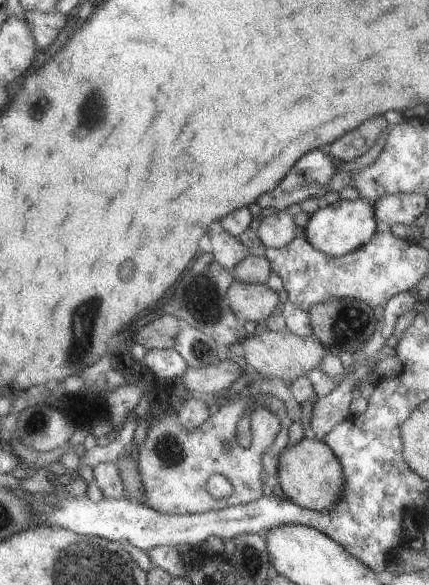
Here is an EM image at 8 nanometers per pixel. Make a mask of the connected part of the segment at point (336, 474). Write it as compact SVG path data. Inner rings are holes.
M308 436L296 444L286 445L280 453L275 482L280 484L286 498L305 510L326 513L343 493L343 470L332 449L322 440Z

